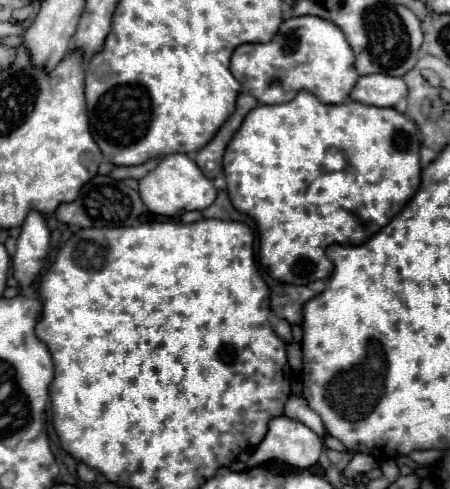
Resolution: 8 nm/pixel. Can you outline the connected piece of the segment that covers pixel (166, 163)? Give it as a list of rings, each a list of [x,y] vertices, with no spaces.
[[[186,154],[164,156],[158,162],[158,166],[152,172],[148,172],[138,184],[140,184],[142,202],[148,206],[150,212],[160,216],[180,216],[182,212],[190,212],[190,210],[204,210],[212,206],[218,194],[214,182],[208,176],[204,176],[204,172],[196,166],[196,162],[190,160]]]

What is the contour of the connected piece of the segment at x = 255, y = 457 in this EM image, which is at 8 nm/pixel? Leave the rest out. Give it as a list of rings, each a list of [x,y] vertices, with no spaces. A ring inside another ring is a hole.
[[[278,416],[270,420],[266,438],[256,446],[246,466],[254,468],[268,460],[278,460],[298,470],[312,468],[322,454],[322,440],[302,422]]]

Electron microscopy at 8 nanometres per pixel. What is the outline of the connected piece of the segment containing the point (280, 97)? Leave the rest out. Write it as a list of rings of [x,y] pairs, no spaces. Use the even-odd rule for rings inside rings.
[[[298,16],[282,22],[278,34],[266,44],[242,44],[232,54],[232,76],[242,84],[242,88],[252,94],[260,104],[282,104],[294,98],[298,90],[310,90],[324,104],[342,104],[348,100],[352,86],[358,80],[358,72],[354,68],[354,52],[346,42],[344,34],[336,24],[322,20],[318,16]],[[286,68],[298,68],[294,72],[292,88],[284,88],[282,76],[278,76]]]

